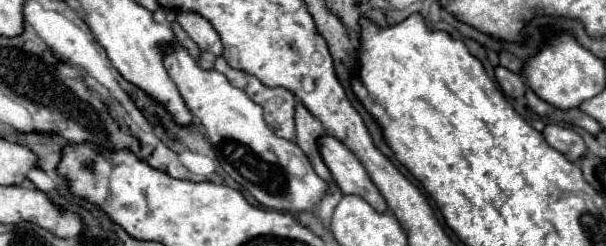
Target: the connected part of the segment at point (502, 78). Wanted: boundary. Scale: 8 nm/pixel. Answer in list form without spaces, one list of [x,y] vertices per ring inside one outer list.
[[[502,66],[496,68],[496,80],[498,80],[502,92],[504,92],[506,96],[510,96],[510,98],[520,98],[520,96],[524,96],[524,92],[526,92],[524,80],[522,80],[518,74],[514,74],[514,72],[510,72],[510,70],[502,68]]]

